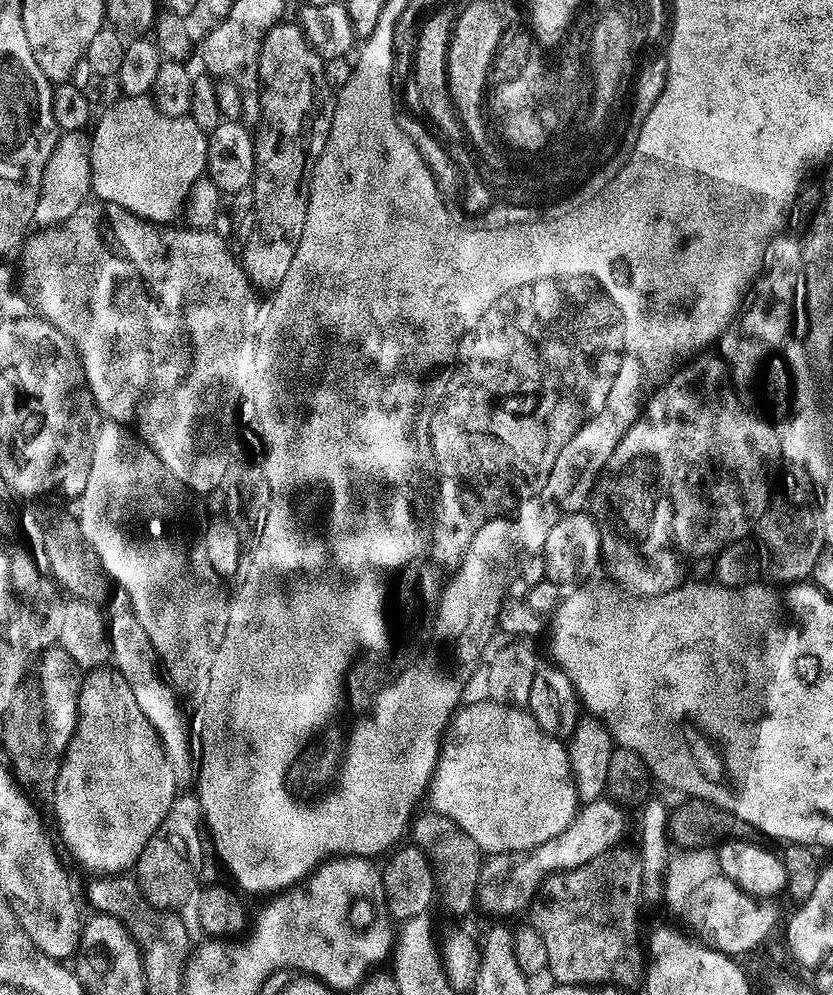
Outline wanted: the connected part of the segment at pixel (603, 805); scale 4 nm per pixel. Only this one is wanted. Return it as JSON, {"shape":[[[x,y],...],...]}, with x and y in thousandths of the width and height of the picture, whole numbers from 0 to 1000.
{"shape":[[[719,802],[701,808],[684,830],[679,830],[675,838],[660,842],[660,846],[651,846],[651,850],[641,850],[635,856],[598,856],[587,859],[577,870],[573,898],[575,912],[595,919],[628,918],[654,881],[665,876],[693,872],[709,863],[735,856],[749,840],[749,816],[750,813],[733,803]]]}

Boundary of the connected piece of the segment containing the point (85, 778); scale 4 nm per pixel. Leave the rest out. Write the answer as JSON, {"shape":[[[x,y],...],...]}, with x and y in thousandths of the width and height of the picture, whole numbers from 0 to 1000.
{"shape":[[[134,669],[124,671],[112,671],[101,680],[101,688],[96,694],[95,702],[95,726],[91,728],[91,736],[86,740],[85,747],[77,759],[77,765],[72,768],[72,777],[67,779],[62,796],[62,810],[67,814],[67,822],[72,830],[72,840],[77,843],[78,848],[84,852],[85,858],[95,862],[101,869],[118,878],[149,878],[155,874],[162,873],[163,863],[170,858],[175,846],[180,846],[180,838],[194,830],[194,822],[208,815],[206,806],[211,802],[214,789],[209,782],[209,774],[204,774],[204,766],[199,764],[199,754],[181,726],[170,718],[164,704],[161,702],[161,693],[156,693],[156,685],[146,681],[146,677]]]}

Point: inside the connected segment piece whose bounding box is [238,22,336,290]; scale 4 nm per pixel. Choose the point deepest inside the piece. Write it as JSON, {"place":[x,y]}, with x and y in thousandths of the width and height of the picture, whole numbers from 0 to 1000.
{"place":[355,118]}

